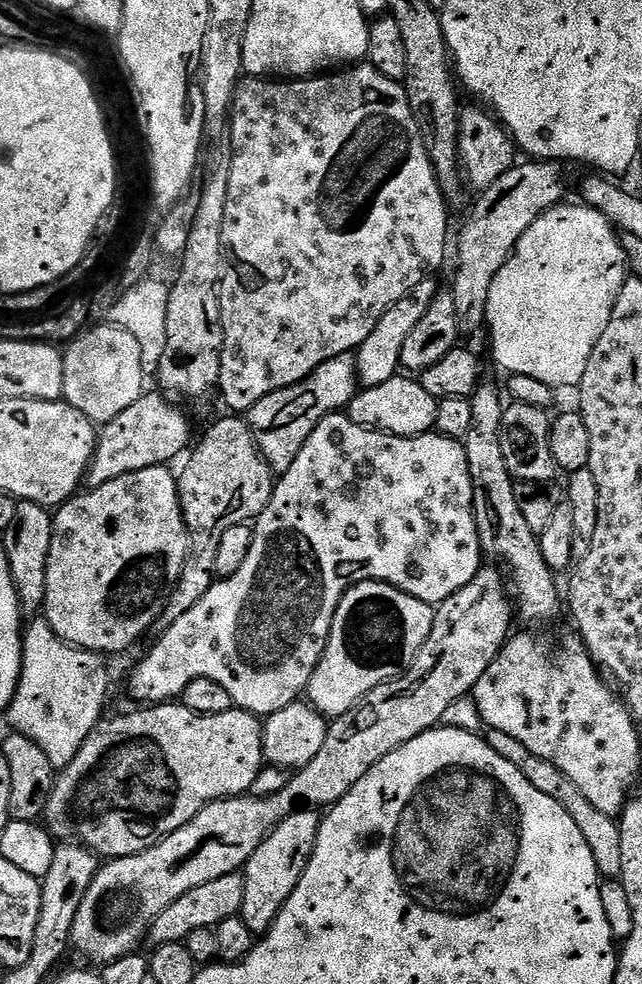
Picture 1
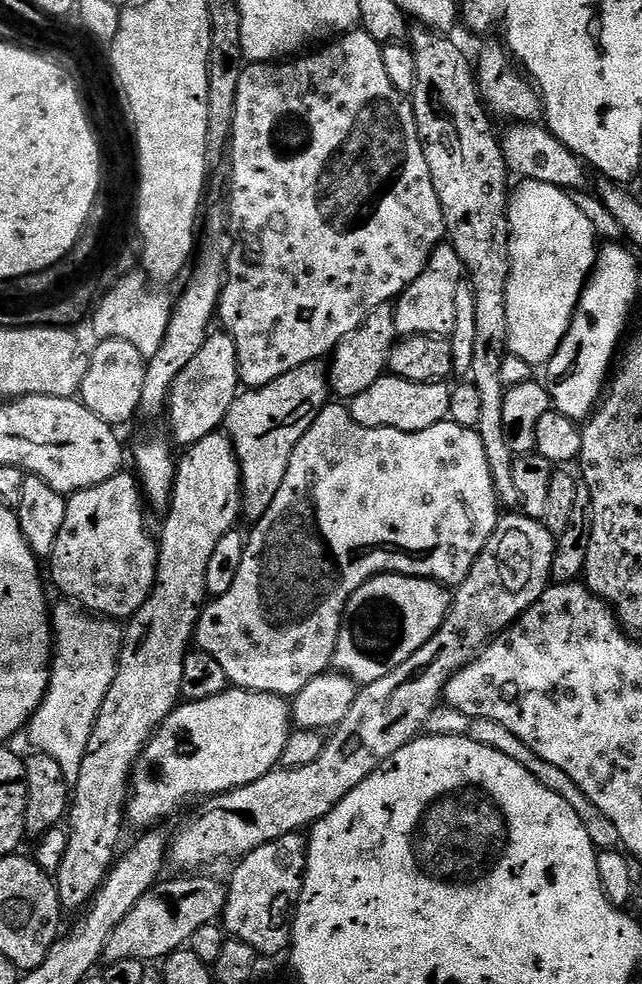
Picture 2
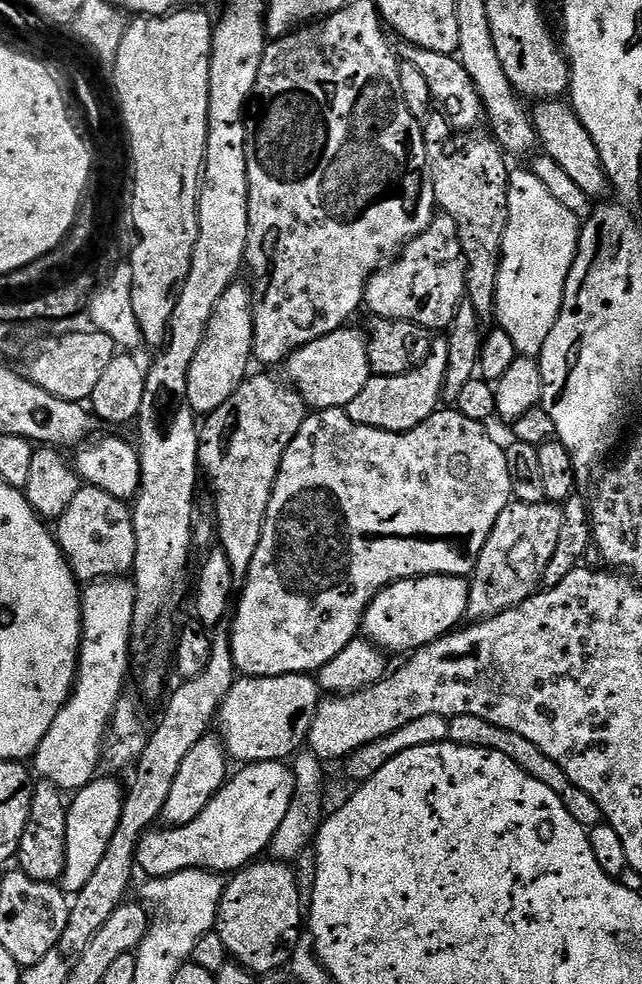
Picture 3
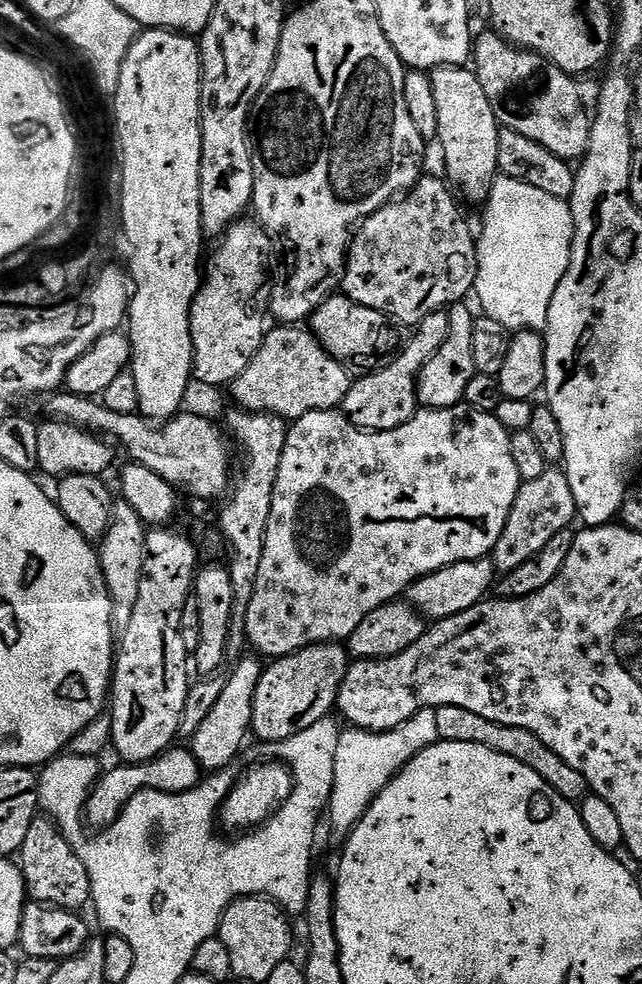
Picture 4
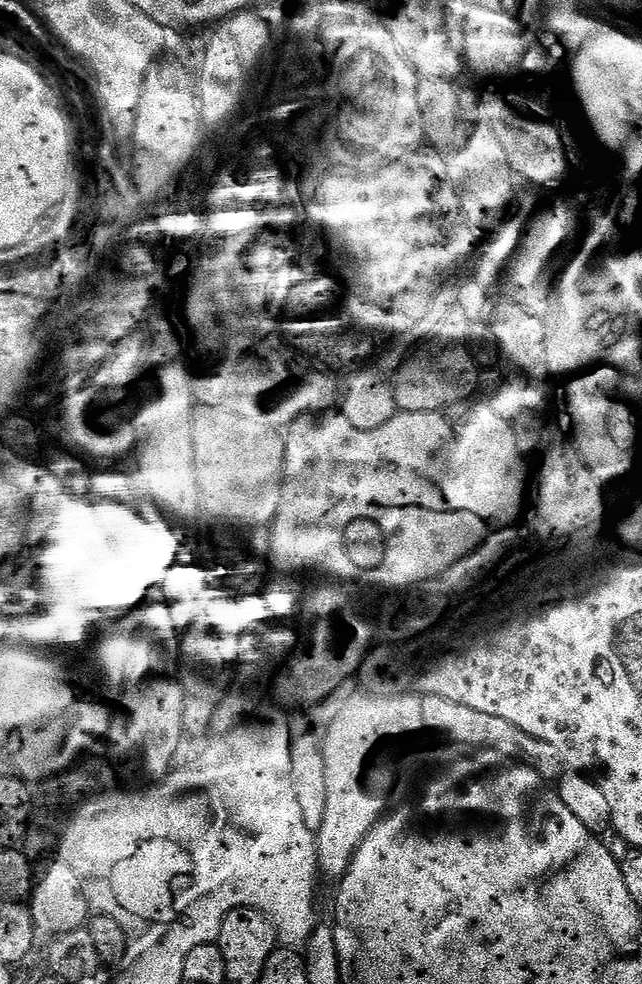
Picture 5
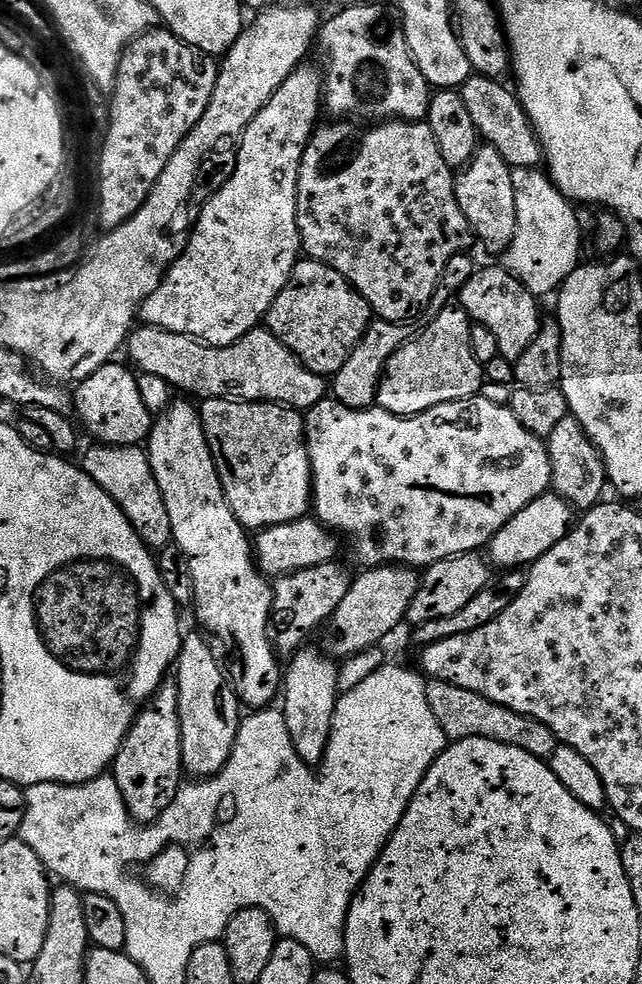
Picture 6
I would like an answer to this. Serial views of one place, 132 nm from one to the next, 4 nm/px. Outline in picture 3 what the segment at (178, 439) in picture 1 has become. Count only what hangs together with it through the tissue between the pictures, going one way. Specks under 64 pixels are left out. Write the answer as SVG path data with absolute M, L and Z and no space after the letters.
M237 282L229 286L226 294L218 298L214 314L210 318L208 333L190 362L188 379L188 404L197 417L210 415L249 375L248 363L253 363L252 347L254 346L254 314L252 313L252 289L247 283Z

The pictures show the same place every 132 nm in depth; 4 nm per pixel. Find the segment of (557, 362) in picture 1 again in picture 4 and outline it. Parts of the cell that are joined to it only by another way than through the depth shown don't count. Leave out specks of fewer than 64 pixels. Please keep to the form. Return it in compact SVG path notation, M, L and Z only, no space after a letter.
M500 174L492 183L492 189L483 205L484 225L478 228L476 242L476 286L474 297L480 303L480 312L494 318L494 322L502 322L509 332L543 333L548 326L548 311L554 298L554 290L558 290L558 282L566 274L570 266L572 239L574 238L574 218L569 201L554 198L554 194L545 194L534 186L526 186L526 182L518 182L514 178Z

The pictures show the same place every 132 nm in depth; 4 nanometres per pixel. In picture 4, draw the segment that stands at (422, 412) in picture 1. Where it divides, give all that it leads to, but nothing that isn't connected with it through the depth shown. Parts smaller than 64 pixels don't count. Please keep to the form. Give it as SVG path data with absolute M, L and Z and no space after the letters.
M448 312L430 314L421 324L415 325L413 332L416 333L405 339L398 358L394 358L390 366L380 372L364 374L353 379L342 411L355 428L360 428L363 432L385 432L410 422L410 418L416 416L416 383L420 380L426 362L430 362L430 358L434 358L434 354L438 354L440 347L448 340Z

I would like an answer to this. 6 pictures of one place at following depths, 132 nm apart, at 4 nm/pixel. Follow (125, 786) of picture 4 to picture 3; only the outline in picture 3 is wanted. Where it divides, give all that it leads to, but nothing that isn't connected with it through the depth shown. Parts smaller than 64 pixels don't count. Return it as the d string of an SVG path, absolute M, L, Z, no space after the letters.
M98 776L71 797L66 818L66 866L63 878L58 882L65 895L75 896L79 893L98 870L106 847L121 821L125 795L123 783Z

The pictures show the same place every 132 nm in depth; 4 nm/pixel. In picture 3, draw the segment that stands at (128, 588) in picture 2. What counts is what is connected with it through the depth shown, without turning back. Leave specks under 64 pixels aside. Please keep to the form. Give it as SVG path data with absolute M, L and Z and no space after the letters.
M82 486L78 494L74 494L74 502L66 506L66 510L60 515L59 520L54 524L54 535L60 543L60 549L68 564L72 567L72 573L76 575L77 581L91 582L93 580L107 580L110 576L124 576L131 573L134 562L134 526L132 525L132 509L127 503L110 494L106 490L98 490Z

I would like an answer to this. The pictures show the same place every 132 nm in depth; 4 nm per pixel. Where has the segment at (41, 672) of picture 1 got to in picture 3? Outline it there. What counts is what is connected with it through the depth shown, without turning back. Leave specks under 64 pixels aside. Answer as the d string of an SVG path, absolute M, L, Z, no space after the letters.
M110 576L107 580L93 580L83 585L80 609L84 637L80 640L76 686L66 706L58 710L54 726L46 730L46 738L42 738L38 750L30 758L35 775L65 794L77 793L101 771L108 726L120 697L126 692L124 683L128 680L135 601L136 587L124 576Z

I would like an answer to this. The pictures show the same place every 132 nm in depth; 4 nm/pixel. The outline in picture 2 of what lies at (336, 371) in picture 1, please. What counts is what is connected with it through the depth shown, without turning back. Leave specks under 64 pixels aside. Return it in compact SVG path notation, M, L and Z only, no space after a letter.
M321 361L306 362L306 366L282 374L282 378L274 378L266 386L241 391L230 406L222 428L232 439L240 460L245 521L260 520L270 510L270 502L278 495L282 478L286 478L286 466L290 466L294 446L302 442L302 434L314 426L314 418L330 403L328 373L329 369Z

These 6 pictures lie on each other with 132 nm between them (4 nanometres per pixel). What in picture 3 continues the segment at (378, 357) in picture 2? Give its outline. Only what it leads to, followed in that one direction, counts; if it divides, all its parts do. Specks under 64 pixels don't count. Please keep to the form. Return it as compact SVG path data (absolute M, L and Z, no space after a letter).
M345 326L337 330L337 332L326 334L314 342L302 346L294 354L288 356L286 361L286 369L288 368L288 376L286 375L287 383L296 389L296 393L304 400L309 409L347 409L348 404L354 402L354 398L358 398L358 394L362 394L366 382L372 379L374 373L370 366L370 358L368 357L367 335L361 329L359 332L358 329L352 327Z

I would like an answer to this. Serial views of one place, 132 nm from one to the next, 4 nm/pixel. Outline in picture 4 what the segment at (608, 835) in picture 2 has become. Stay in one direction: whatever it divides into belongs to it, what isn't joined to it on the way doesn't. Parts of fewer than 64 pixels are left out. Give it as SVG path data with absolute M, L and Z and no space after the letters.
M442 706L436 709L438 718L438 734L446 742L474 742L474 746L486 746L498 754L506 754L506 758L515 758L522 766L530 766L546 786L550 786L562 798L573 802L583 801L590 789L586 778L574 770L574 766L566 766L550 746L543 744L530 730L518 730L518 726L502 726L498 722L490 722L479 714L470 714L470 710L462 710L462 706Z

